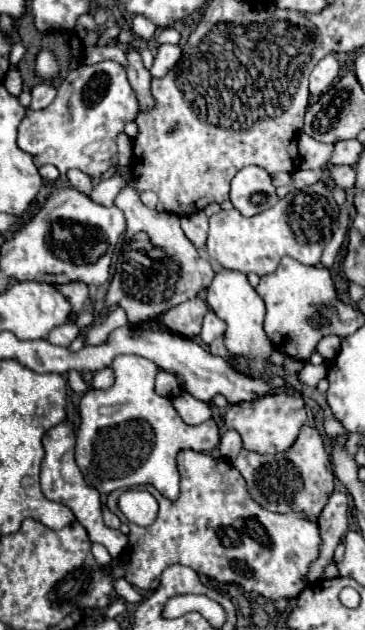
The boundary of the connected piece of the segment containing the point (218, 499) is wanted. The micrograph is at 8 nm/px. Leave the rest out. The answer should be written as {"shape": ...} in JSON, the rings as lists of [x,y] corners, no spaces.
{"shape":[[[183,449],[177,457],[179,473],[181,473],[181,495],[175,503],[169,503],[155,487],[145,485],[143,489],[151,493],[159,503],[159,513],[155,523],[147,527],[139,527],[129,523],[129,547],[123,551],[123,561],[127,559],[127,575],[125,579],[143,591],[155,591],[159,587],[159,577],[163,569],[169,565],[185,565],[197,571],[199,575],[207,575],[219,583],[237,583],[245,591],[255,591],[267,599],[295,599],[309,583],[307,573],[315,557],[319,557],[319,545],[323,539],[319,537],[319,527],[315,521],[307,519],[301,513],[271,513],[257,505],[245,487],[241,473],[225,459],[215,459],[207,453],[199,453],[193,449]]]}

